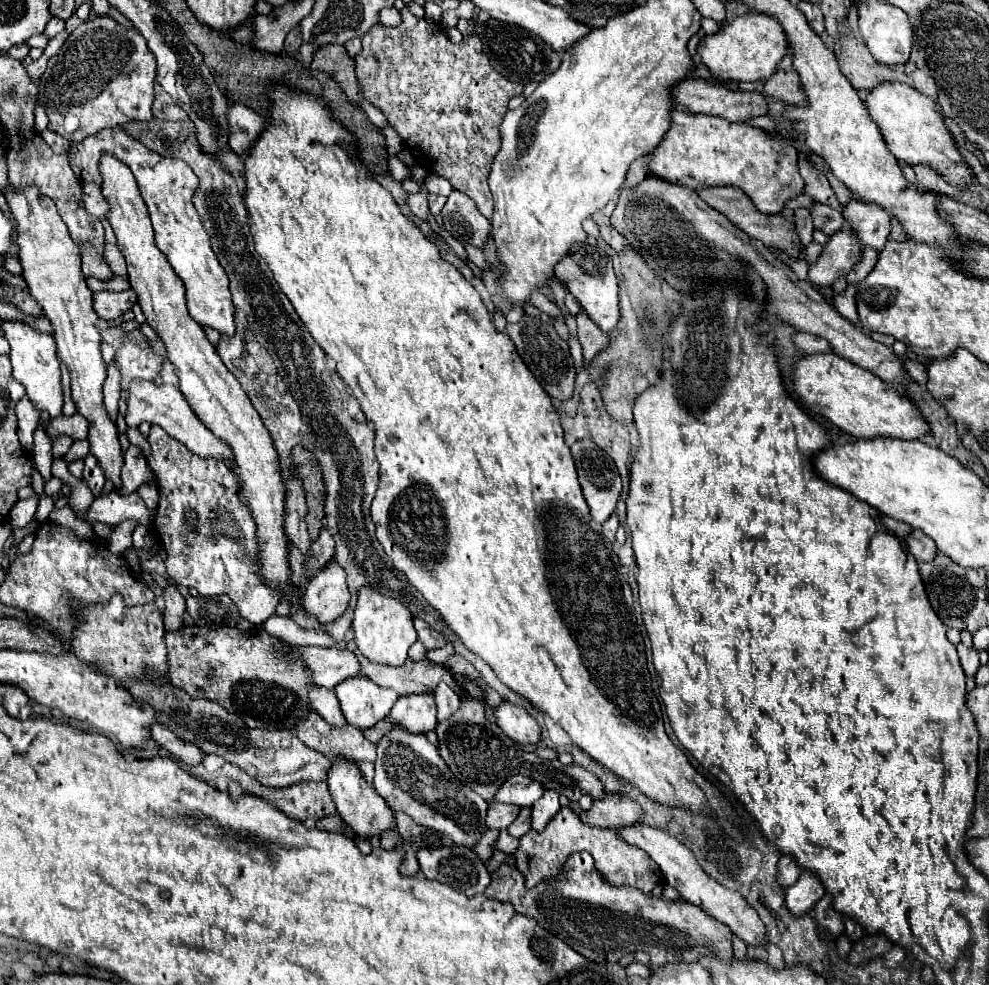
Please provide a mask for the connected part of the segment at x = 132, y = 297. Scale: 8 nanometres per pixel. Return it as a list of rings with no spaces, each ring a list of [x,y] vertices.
[[[132,290],[124,292],[98,292],[94,294],[94,310],[102,320],[116,320],[136,302],[136,294]]]

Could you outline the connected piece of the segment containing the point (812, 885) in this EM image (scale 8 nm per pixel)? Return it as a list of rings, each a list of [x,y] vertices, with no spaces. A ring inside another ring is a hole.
[[[802,872],[798,882],[784,892],[786,906],[794,916],[802,916],[810,912],[816,900],[820,900],[822,896],[824,896],[824,888],[818,882],[818,878],[814,878],[814,874],[810,872]]]

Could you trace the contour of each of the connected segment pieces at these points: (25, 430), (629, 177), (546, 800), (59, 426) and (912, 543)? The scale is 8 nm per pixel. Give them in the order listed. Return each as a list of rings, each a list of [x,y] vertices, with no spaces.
[[[24,396],[18,406],[16,406],[16,416],[18,416],[18,438],[20,438],[20,444],[24,450],[32,450],[32,434],[38,426],[38,410],[32,406],[32,402],[28,400],[28,396]]]
[[[642,156],[642,158],[638,158],[638,160],[634,160],[632,164],[630,164],[630,170],[628,170],[628,174],[626,174],[626,180],[624,180],[624,184],[622,184],[622,188],[630,188],[630,186],[636,186],[636,184],[640,184],[642,182],[642,178],[646,178],[646,158],[648,156]]]
[[[544,790],[542,798],[532,806],[532,830],[544,830],[544,826],[558,810],[560,810],[560,802],[556,792]]]
[[[80,414],[62,416],[62,418],[52,418],[52,420],[48,422],[46,434],[48,434],[48,438],[50,438],[52,442],[54,442],[56,438],[60,438],[60,436],[70,436],[72,440],[84,440],[86,434],[88,434],[88,422],[86,422]]]
[[[912,530],[912,534],[906,538],[908,552],[916,558],[916,562],[930,562],[930,558],[936,556],[936,544],[930,536],[926,536],[922,530]]]

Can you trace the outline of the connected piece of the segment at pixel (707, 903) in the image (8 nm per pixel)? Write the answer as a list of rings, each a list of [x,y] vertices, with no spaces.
[[[634,824],[634,828],[622,828],[622,830],[616,830],[616,832],[618,832],[620,838],[626,838],[628,844],[642,848],[660,866],[666,884],[676,888],[686,902],[700,906],[706,914],[710,914],[716,920],[730,926],[730,930],[738,938],[742,938],[746,944],[760,944],[760,940],[766,936],[766,928],[762,926],[762,920],[758,918],[758,914],[754,914],[754,908],[750,908],[748,902],[736,890],[724,888],[722,884],[714,882],[702,870],[702,866],[698,866],[694,854],[690,854],[690,850],[686,846],[682,846],[682,842],[678,842],[674,836],[666,834],[664,830],[652,828],[648,824]]]

